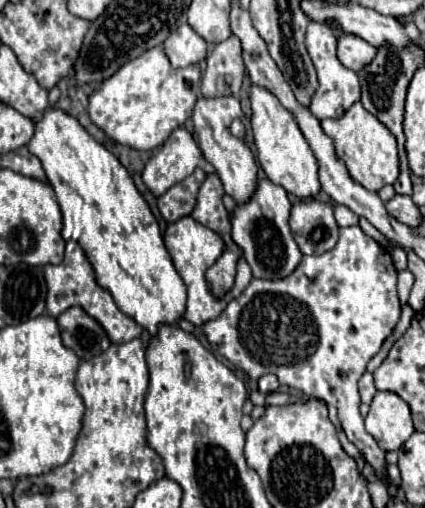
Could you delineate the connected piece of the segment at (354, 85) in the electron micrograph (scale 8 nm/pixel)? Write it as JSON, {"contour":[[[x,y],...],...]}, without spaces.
{"contour":[[[309,22],[307,26],[307,52],[315,64],[317,76],[319,76],[319,88],[311,100],[311,112],[313,116],[317,116],[319,120],[325,118],[338,118],[345,113],[345,110],[355,104],[361,98],[361,84],[359,84],[359,76],[355,70],[345,68],[339,60],[337,60],[337,36],[333,36],[333,30],[325,24],[317,24],[317,22]]]}

